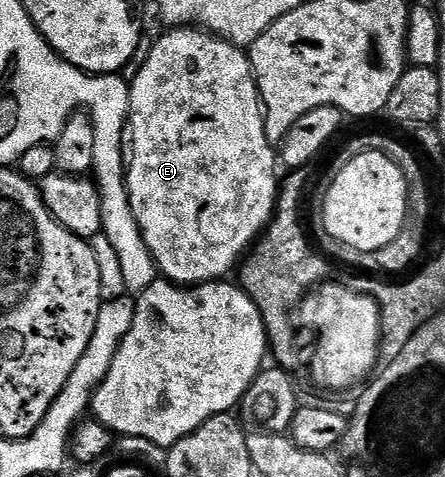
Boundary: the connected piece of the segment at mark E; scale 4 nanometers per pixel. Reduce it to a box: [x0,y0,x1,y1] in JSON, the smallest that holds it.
[126,27,281,287]

